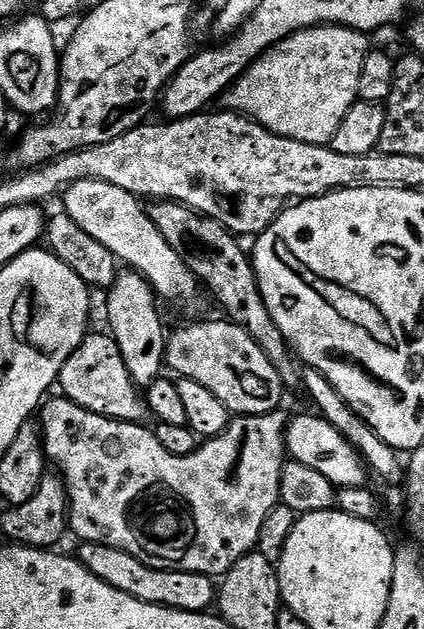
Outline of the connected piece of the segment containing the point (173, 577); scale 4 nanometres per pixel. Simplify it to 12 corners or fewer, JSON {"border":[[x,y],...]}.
{"border":[[97,542],[77,559],[101,582],[141,602],[207,612],[217,584],[157,570]]}

